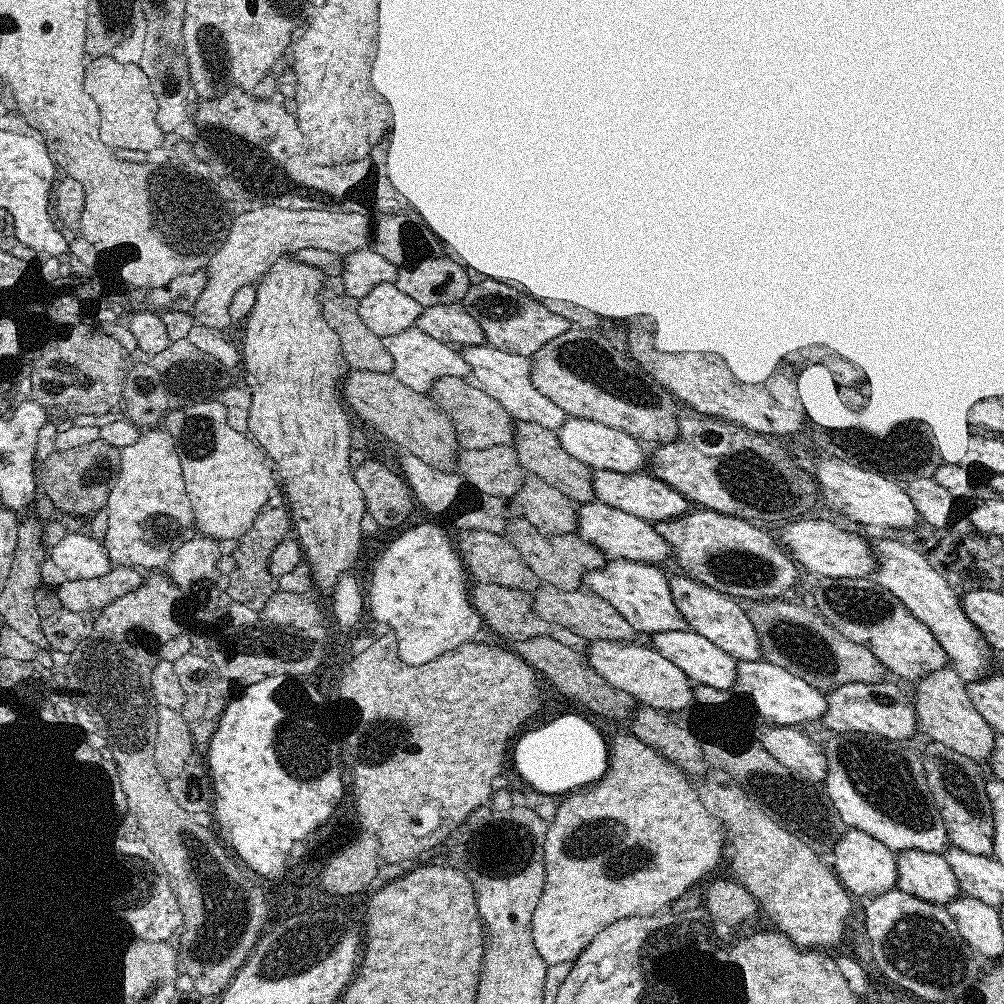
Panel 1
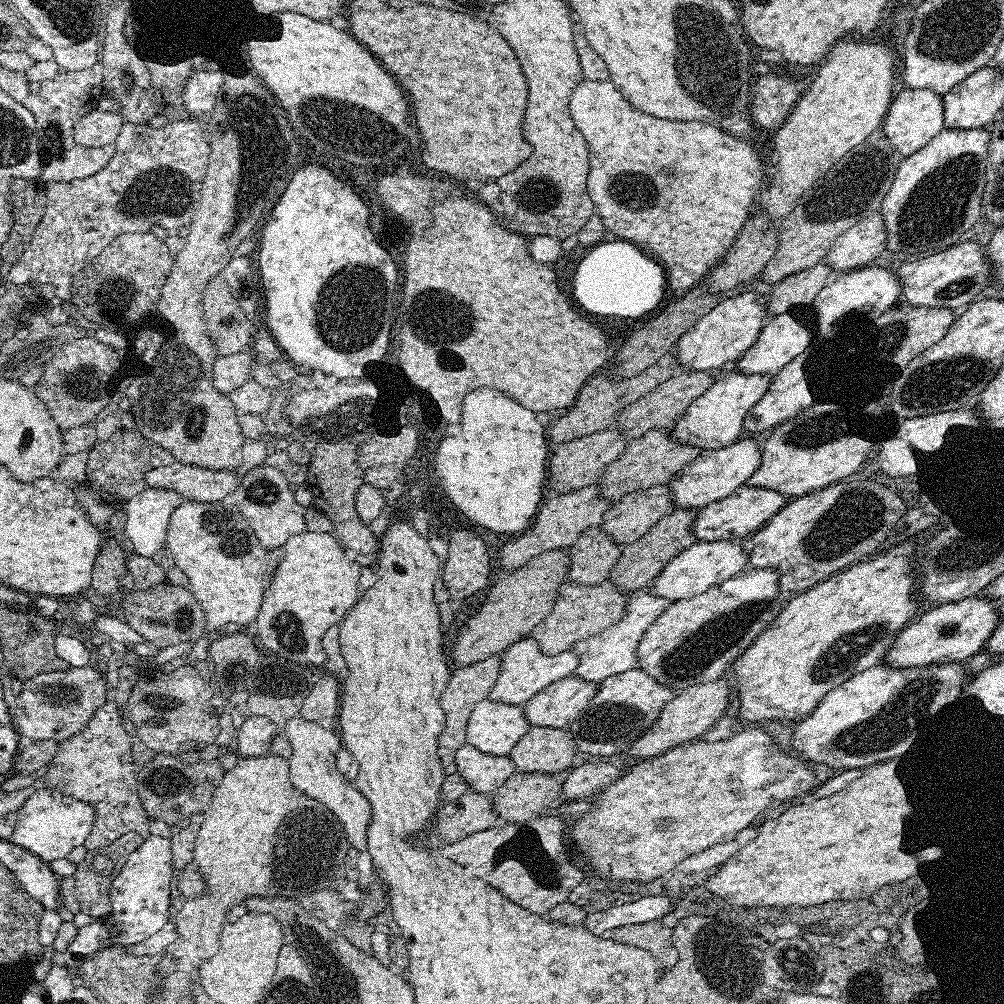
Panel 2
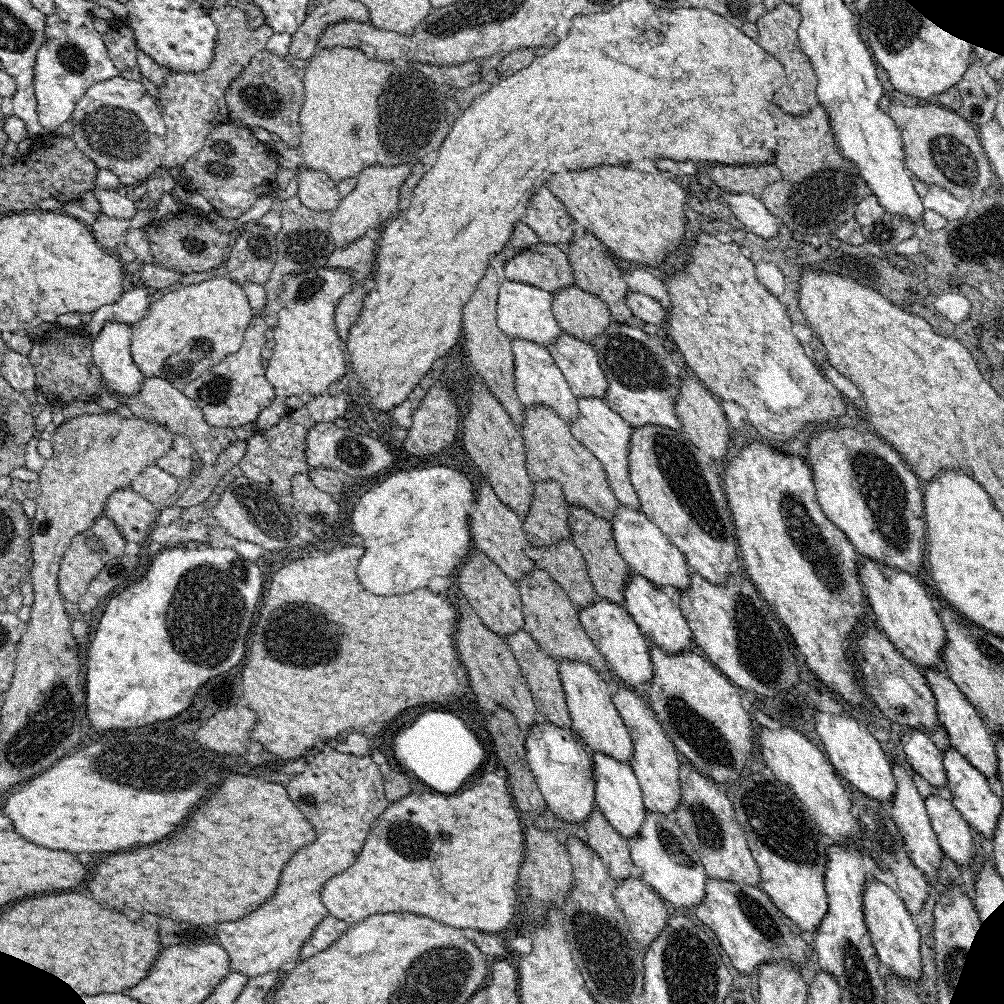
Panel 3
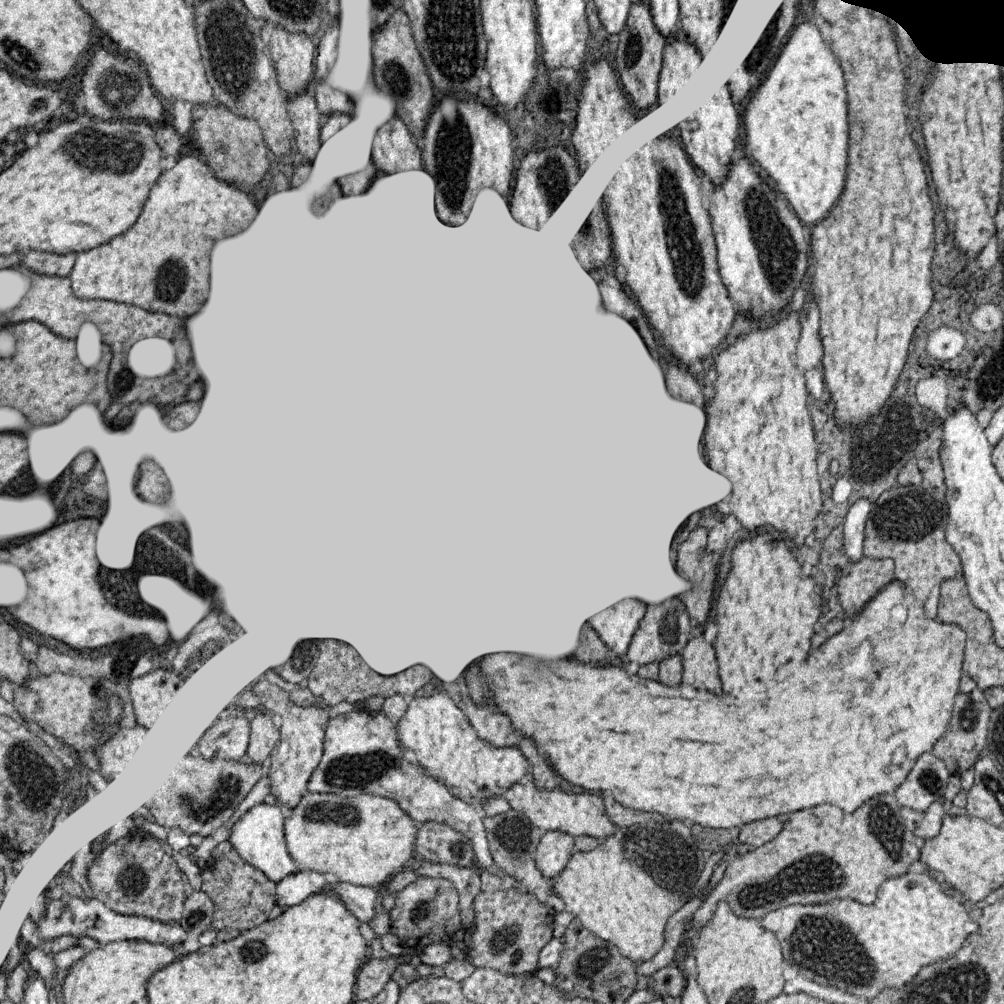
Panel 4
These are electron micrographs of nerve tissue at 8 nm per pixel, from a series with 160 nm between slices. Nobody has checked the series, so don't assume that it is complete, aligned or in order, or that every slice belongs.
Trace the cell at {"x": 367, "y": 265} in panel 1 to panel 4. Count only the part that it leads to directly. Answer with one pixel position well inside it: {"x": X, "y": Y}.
{"x": 665, "y": 627}

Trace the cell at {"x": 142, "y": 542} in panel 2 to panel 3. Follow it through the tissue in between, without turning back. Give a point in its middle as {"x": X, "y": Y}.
{"x": 110, "y": 351}

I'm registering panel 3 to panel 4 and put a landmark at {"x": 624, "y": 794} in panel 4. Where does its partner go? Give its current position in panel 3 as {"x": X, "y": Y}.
{"x": 421, "y": 195}

